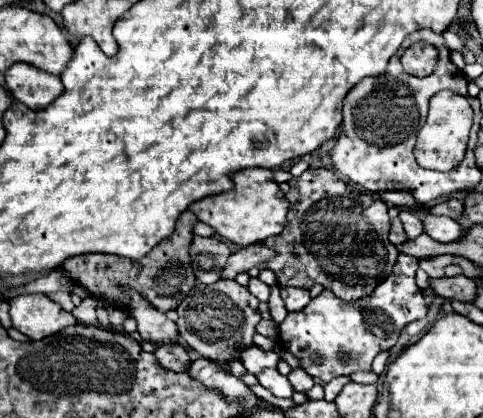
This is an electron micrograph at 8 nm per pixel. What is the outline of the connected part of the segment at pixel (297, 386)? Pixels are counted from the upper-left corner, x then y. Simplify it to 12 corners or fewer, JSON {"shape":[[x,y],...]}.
{"shape":[[299,367],[287,379],[295,391],[309,391],[313,379]]}

